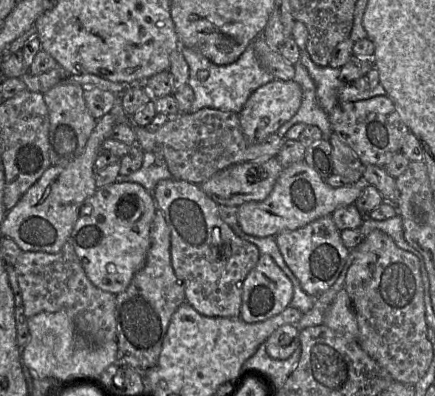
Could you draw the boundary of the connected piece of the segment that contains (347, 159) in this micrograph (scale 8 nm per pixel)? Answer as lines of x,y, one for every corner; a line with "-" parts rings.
333,132
329,138
332,147
334,173
350,180
351,183
362,179
364,165
339,136

